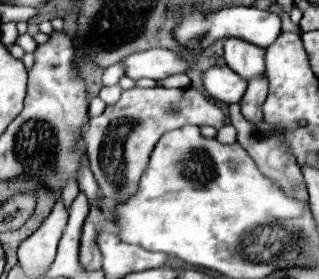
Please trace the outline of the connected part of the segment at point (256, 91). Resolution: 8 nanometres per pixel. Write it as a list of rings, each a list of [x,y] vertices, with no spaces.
[[[266,74],[264,76],[256,76],[254,80],[248,82],[248,90],[240,102],[242,106],[242,114],[252,120],[252,122],[260,122],[262,120],[262,104],[266,100],[268,94],[268,80]]]

